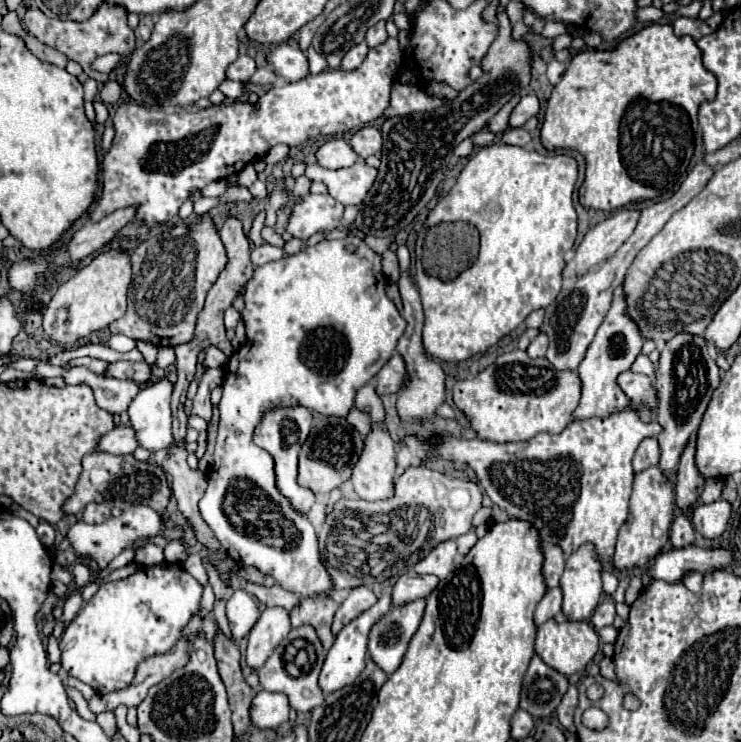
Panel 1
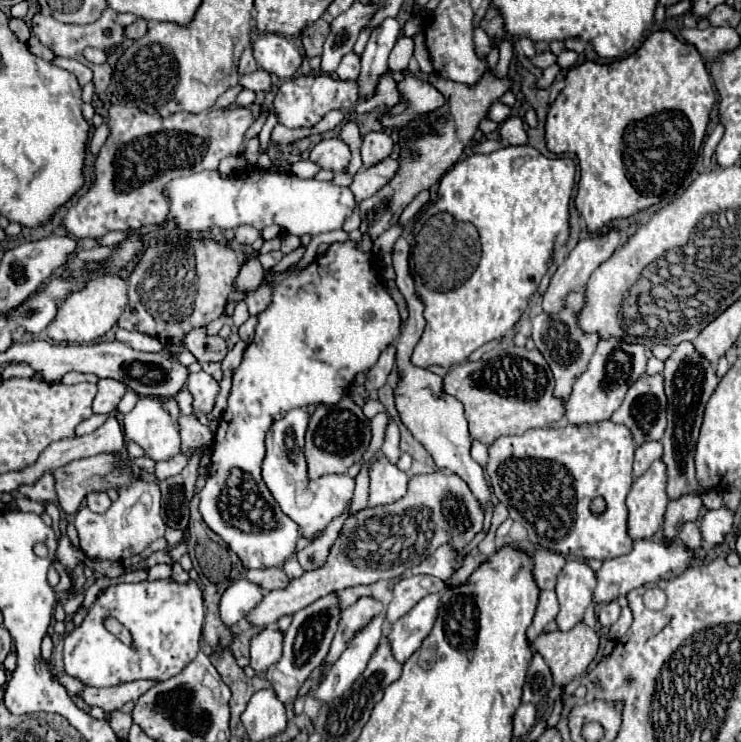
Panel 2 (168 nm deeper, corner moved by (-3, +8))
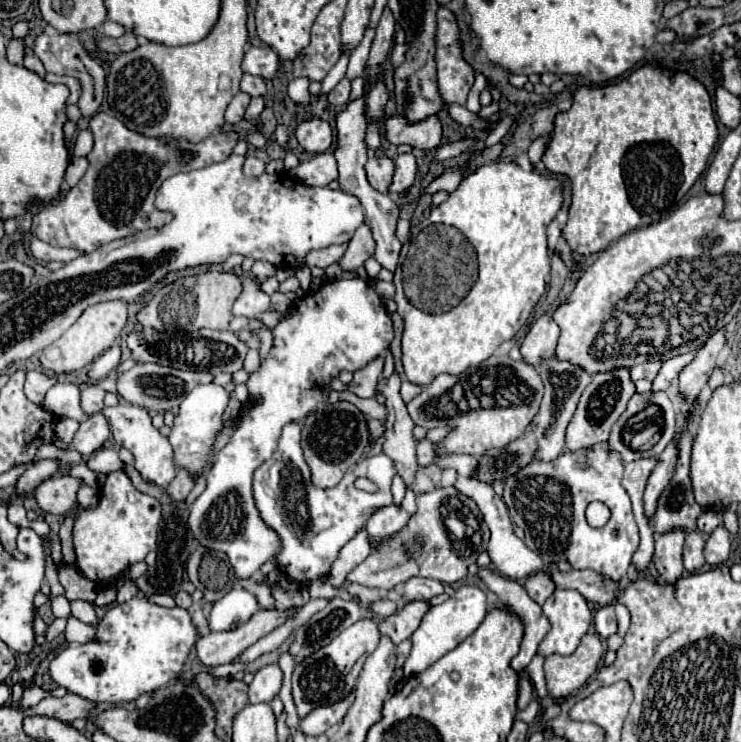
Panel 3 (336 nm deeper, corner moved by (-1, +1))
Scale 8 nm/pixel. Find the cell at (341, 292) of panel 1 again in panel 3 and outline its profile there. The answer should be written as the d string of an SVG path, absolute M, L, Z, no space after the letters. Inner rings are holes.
M333 279L327 285L309 291L301 299L297 299L295 309L273 327L273 347L265 359L261 359L261 367L249 375L247 391L249 391L249 407L239 421L239 427L233 431L229 443L217 453L211 471L207 473L207 489L197 497L191 505L189 527L195 539L207 549L223 551L229 557L229 563L237 575L237 579L251 579L255 571L261 569L263 563L277 557L281 551L281 539L273 529L261 521L253 501L253 471L271 457L275 451L277 439L281 435L283 425L291 421L305 419L319 403L325 403L331 393L331 381L339 377L341 371L357 371L369 365L373 357L379 357L389 343L393 341L393 321L385 309L383 299L375 293L375 289L363 279Z

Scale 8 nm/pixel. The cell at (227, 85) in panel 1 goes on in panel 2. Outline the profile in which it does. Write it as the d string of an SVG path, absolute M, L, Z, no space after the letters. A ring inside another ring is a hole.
M257 70L253 74L245 74L241 76L241 86L253 90L253 92L269 92L271 88L271 76L265 70Z

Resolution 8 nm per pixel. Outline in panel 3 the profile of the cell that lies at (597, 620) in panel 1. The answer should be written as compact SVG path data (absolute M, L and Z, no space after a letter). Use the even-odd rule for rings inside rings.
M605 605L595 613L595 629L603 639L617 633L617 619L615 619L613 605Z

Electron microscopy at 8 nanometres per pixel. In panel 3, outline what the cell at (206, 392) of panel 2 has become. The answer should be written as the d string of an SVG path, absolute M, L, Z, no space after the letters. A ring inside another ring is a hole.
M209 383L209 385L197 385L197 389L193 389L179 407L179 415L175 417L169 441L175 451L175 465L187 467L193 473L193 477L205 471L205 463L211 457L215 435L221 429L221 423L223 423L221 415L227 403L229 403L227 391L215 383Z

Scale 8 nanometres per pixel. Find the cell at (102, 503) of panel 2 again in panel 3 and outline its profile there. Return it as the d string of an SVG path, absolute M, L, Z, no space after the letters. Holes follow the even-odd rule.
M81 485L79 493L77 493L77 503L83 507L83 509L95 509L97 507L97 501L99 501L99 495L97 491L93 491L89 485Z

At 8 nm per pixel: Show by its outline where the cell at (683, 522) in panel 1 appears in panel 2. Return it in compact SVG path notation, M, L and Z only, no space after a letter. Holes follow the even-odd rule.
M687 522L687 526L683 526L681 534L679 534L679 540L685 548L689 550L697 550L701 544L703 544L703 538L701 538L701 530L695 522Z

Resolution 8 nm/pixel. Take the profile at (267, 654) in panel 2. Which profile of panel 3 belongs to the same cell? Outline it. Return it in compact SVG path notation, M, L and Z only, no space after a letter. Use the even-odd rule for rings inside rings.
M277 663L261 667L249 685L249 703L269 703L281 689L283 673Z

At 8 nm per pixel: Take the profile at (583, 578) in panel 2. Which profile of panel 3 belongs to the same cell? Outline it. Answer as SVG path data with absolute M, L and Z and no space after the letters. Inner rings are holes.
M555 589L543 603L543 611L551 621L551 631L541 641L539 653L543 657L551 653L571 655L591 623L591 611L585 597L573 589Z

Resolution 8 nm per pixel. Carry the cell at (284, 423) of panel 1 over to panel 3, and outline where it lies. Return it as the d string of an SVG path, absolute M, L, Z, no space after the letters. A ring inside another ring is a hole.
M287 423L279 437L277 449L269 461L265 461L253 477L253 495L263 521L275 529L281 537L281 553L277 555L279 569L291 575L295 581L307 585L317 575L327 575L339 549L365 527L369 515L383 505L393 503L391 479L395 475L393 461L379 453L369 459L361 459L333 489L317 489L311 483L309 467L301 451L301 427L299 423ZM357 477L367 477L379 487L377 493L357 489L353 483Z

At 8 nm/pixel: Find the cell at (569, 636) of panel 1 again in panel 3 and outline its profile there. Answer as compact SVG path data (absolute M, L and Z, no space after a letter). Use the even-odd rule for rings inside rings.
M587 633L569 657L561 657L557 653L549 655L543 665L549 697L567 697L579 689L595 673L603 655L605 649L597 633Z

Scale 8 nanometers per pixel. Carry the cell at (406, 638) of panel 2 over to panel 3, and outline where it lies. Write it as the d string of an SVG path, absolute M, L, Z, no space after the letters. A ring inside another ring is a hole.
M463 585L463 599L449 597L445 603L433 605L421 619L421 625L411 635L413 647L403 665L405 675L409 677L409 675L415 675L415 673L427 669L441 655L455 649L459 645L459 641L463 641L467 635L471 635L481 625L481 621L485 619L485 613L487 613L487 597L481 589L477 589L473 585Z

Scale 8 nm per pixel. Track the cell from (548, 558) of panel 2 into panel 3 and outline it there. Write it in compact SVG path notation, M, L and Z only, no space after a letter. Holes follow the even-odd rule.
M533 573L525 581L525 589L533 601L543 605L547 601L547 597L555 591L555 585L553 585L553 581L549 581L549 573Z

